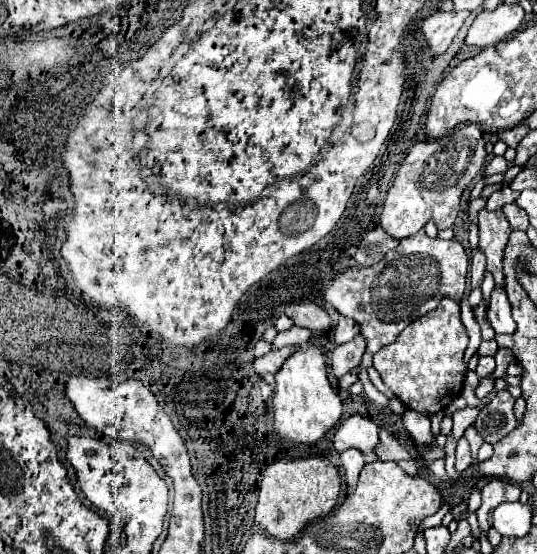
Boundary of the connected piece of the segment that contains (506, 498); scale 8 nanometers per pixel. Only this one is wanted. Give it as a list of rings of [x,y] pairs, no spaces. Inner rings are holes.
[[[489,480],[485,486],[483,486],[483,504],[481,508],[477,510],[477,518],[479,518],[479,526],[481,530],[489,530],[489,512],[501,504],[501,502],[515,502],[519,500],[519,494],[521,494],[521,488],[517,484],[509,484],[505,480]]]

